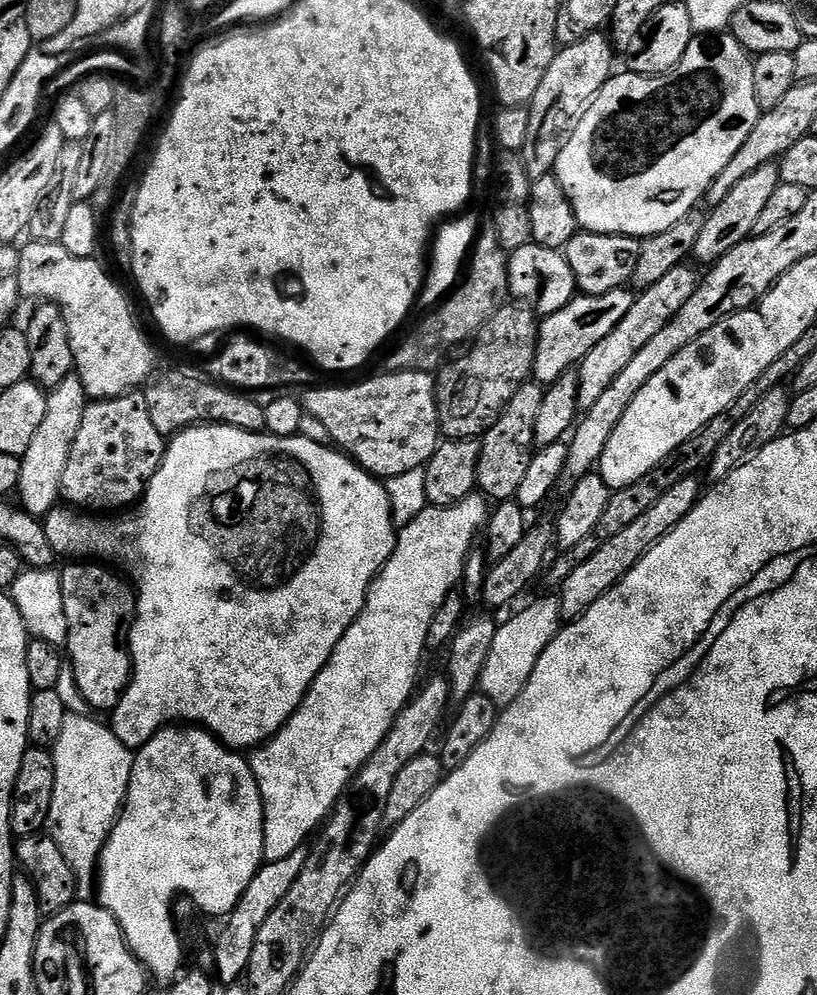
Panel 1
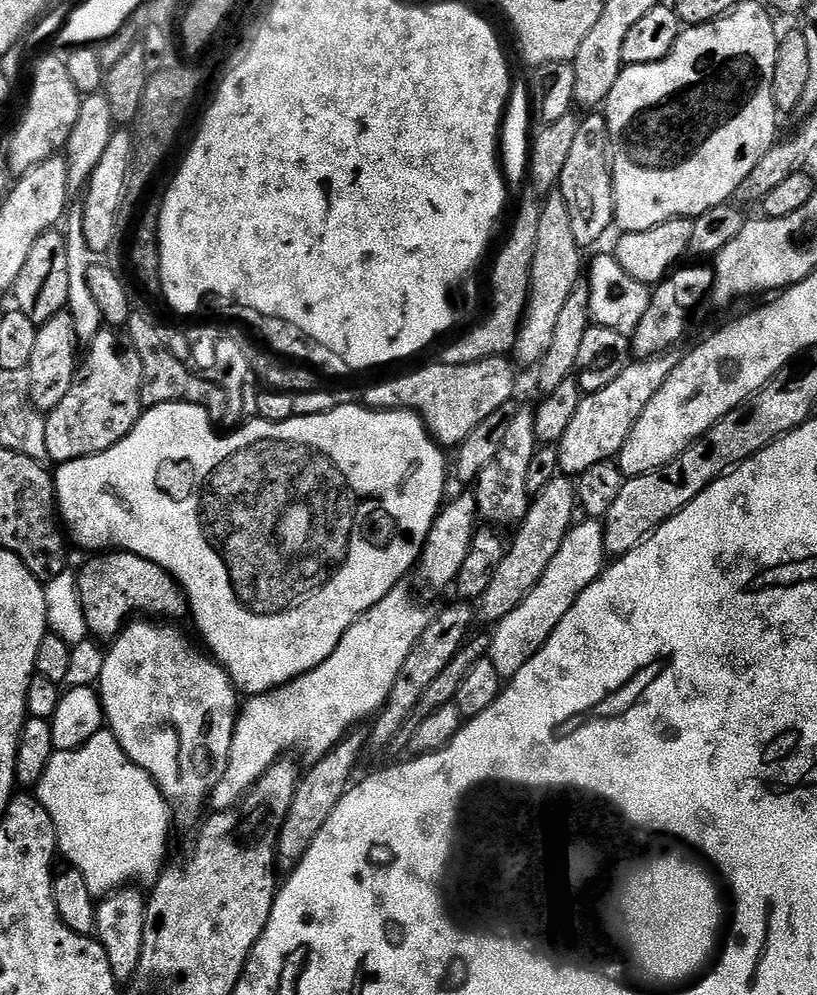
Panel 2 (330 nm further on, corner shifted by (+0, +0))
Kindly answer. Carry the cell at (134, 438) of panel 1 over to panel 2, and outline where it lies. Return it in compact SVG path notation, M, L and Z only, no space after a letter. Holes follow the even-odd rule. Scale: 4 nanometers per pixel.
M112 326L101 328L87 345L88 353L83 353L76 370L76 380L66 390L66 396L54 410L50 410L44 417L46 428L46 454L53 465L59 466L93 456L99 452L110 450L110 446L117 444L140 420L142 405L140 402L140 383L142 382L142 358L138 358L138 350L134 350L131 340L123 331Z

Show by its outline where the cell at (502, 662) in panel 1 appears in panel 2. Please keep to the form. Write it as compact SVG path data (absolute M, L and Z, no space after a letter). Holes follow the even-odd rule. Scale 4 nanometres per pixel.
M584 518L573 523L566 538L562 538L562 546L558 546L558 554L546 566L546 574L538 578L538 586L499 620L488 636L488 654L486 659L494 662L498 674L502 678L511 678L538 654L538 650L550 638L554 626L562 622L566 610L574 606L576 599L600 576L606 567L604 551L604 525L599 519Z

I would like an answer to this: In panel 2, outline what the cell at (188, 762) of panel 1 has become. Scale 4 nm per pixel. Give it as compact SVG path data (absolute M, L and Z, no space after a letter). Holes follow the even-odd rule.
M140 622L129 623L120 631L120 635L111 641L110 647L112 649L104 656L104 665L100 668L100 688L98 687L98 695L104 710L104 719L107 727L111 728L112 733L118 738L124 753L135 764L142 766L142 770L146 770L146 774L152 776L152 780L160 787L162 794L169 802L176 806L181 804L184 808L196 808L203 800L205 803L209 799L214 787L214 777L228 758L228 751L232 745L232 736L234 735L234 726L238 715L238 700L236 704L238 693L232 687L232 679L229 678L227 672L215 660L205 655L199 647L197 647L198 649L192 648L191 642L176 629L179 627L169 626L164 622L148 622L152 624L136 623Z

